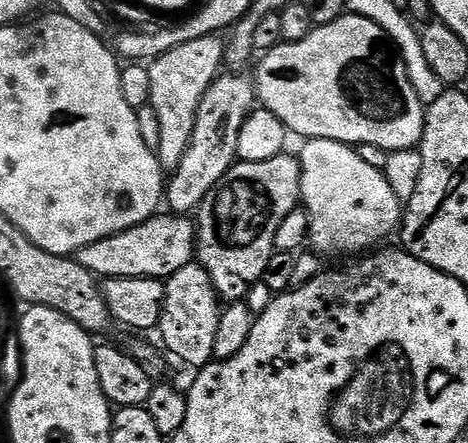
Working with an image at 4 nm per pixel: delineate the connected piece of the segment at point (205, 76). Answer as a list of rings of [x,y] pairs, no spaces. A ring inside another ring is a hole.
[[[218,36],[193,39],[189,43],[173,47],[173,51],[156,57],[154,61],[150,62],[151,100],[149,109],[161,123],[161,147],[157,151],[157,156],[164,170],[174,171],[178,169],[181,159],[186,155],[187,148],[191,145],[191,136],[195,130],[195,120],[197,119],[197,111],[199,110],[201,99],[213,88],[215,78],[220,76],[221,70],[224,68],[225,45],[222,40],[220,42],[219,40]]]

